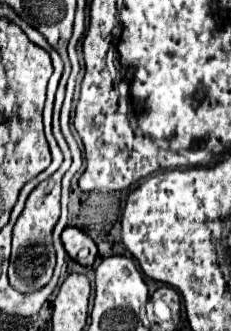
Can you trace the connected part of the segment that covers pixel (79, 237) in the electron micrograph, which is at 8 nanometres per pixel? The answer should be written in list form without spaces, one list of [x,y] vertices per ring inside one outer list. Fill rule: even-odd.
[[[66,227],[62,233],[62,243],[66,253],[84,267],[90,267],[98,255],[96,243],[78,227]]]

